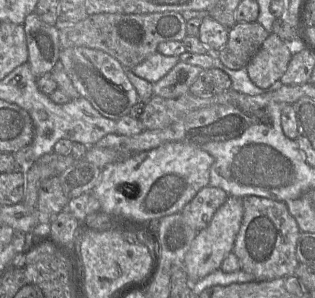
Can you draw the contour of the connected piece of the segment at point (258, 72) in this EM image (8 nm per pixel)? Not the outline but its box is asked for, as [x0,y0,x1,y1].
[245,33,294,88]

